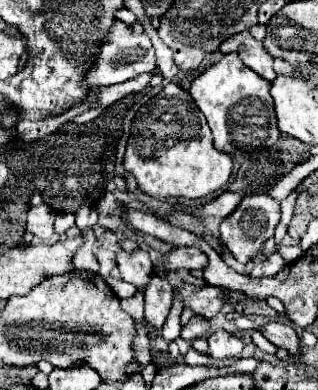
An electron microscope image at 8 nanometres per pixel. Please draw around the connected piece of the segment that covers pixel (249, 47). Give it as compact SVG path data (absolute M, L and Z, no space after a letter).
M242 31L242 33L236 33L234 37L228 37L226 41L222 41L220 45L220 51L222 53L238 53L240 59L250 67L254 69L258 75L262 75L264 79L272 81L276 77L274 69L272 69L272 63L274 63L274 57L266 53L266 49L262 47L260 41L256 41L248 31Z

